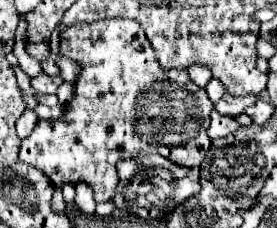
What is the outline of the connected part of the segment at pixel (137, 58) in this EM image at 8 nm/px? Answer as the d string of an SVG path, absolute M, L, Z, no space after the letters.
M114 18L114 20L98 20L98 22L78 22L78 24L72 24L68 28L64 28L60 32L60 50L58 54L62 56L68 56L72 58L78 66L80 66L80 74L78 74L78 80L76 80L76 92L74 92L74 100L66 106L66 114L58 120L40 120L34 128L34 132L22 140L22 148L20 148L20 160L26 162L26 164L32 164L36 166L38 170L42 170L52 182L56 184L64 184L64 182L78 182L78 180L84 180L88 182L92 188L94 188L94 196L96 196L96 202L104 202L104 200L112 200L114 198L114 192L116 192L116 186L118 186L118 172L116 172L116 164L118 160L126 160L126 158L134 158L134 156L140 156L140 154L160 154L160 156L166 156L168 160L172 160L174 164L180 164L180 166L188 166L188 168L194 168L194 166L200 166L206 152L210 150L210 138L206 134L208 130L208 124L210 124L210 110L214 108L210 98L206 96L206 90L204 88L198 88L194 84L190 84L190 80L186 82L180 80L180 76L176 76L178 70L172 70L172 78L156 78L158 72L170 72L170 70L162 70L156 56L154 56L154 50L142 30L142 26L136 22L136 20L128 20L128 18Z

